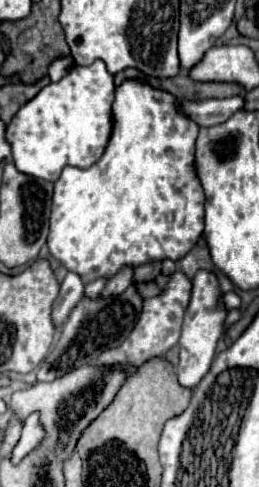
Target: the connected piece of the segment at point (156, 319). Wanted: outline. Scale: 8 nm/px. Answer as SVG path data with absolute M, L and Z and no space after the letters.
M173 272L169 276L159 274L155 278L155 284L161 288L161 294L155 298L143 300L143 310L141 310L137 328L133 328L133 332L125 338L125 342L121 346L111 348L109 352L103 352L95 360L97 366L107 366L107 368L133 366L133 368L139 368L149 358L163 356L171 346L175 346L179 342L181 326L183 326L183 314L189 306L189 296L191 296L191 280L183 272Z

